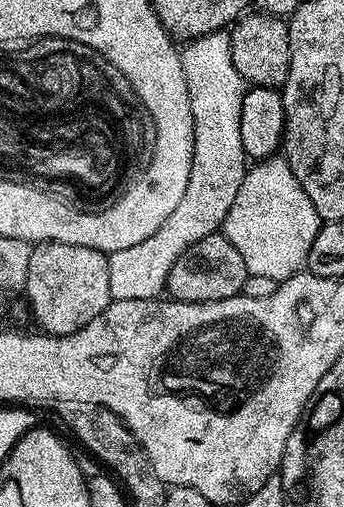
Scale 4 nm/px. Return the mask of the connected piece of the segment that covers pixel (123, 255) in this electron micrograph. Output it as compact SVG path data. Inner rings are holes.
M216 30L186 41L184 46L180 51L180 56L193 117L193 159L191 160L191 176L187 176L187 192L183 200L175 204L175 212L171 212L171 216L167 216L167 220L163 220L163 224L159 224L159 228L155 228L155 232L147 236L147 240L142 240L140 244L131 244L131 248L119 248L108 255L107 277L111 287L111 299L114 302L161 298L169 281L171 268L175 260L183 256L186 247L203 240L203 236L218 233L224 227L227 212L231 212L231 204L235 204L239 184L243 184L245 179L247 155L243 148L243 136L239 132L239 114L243 112L243 96L247 83L239 76L231 60L229 34L225 30Z

